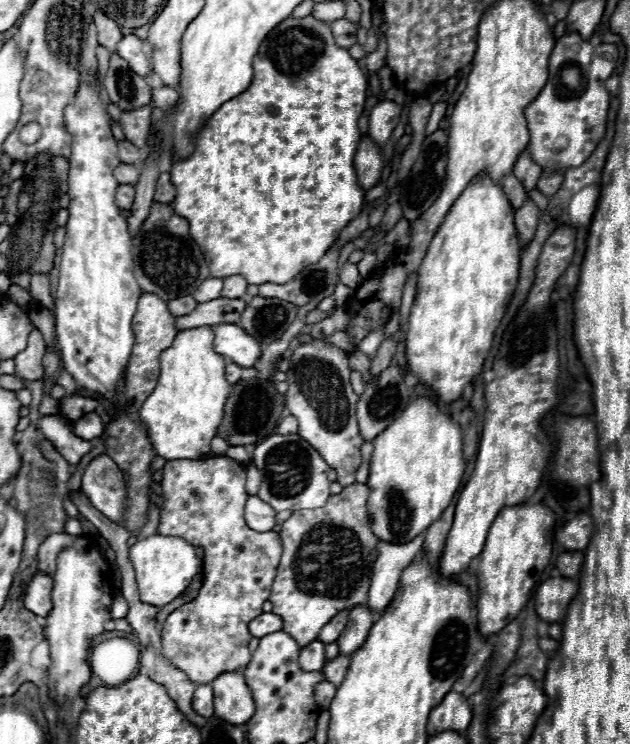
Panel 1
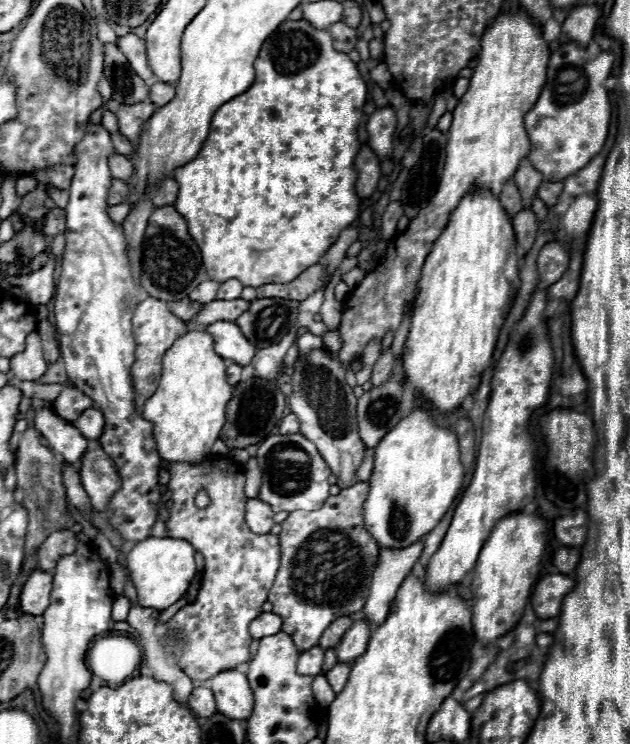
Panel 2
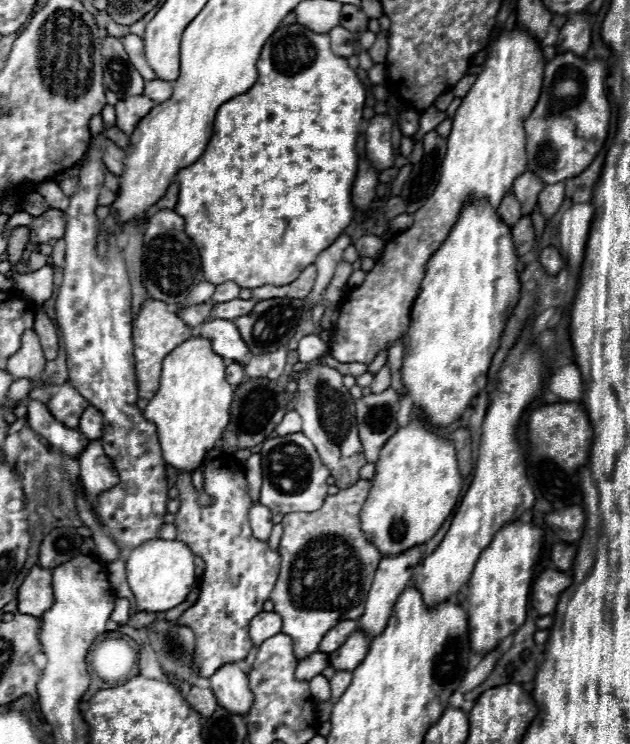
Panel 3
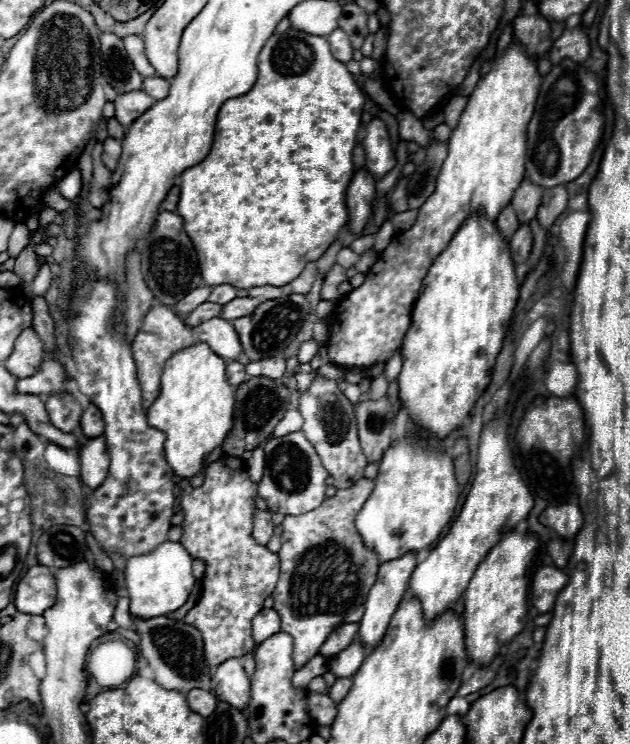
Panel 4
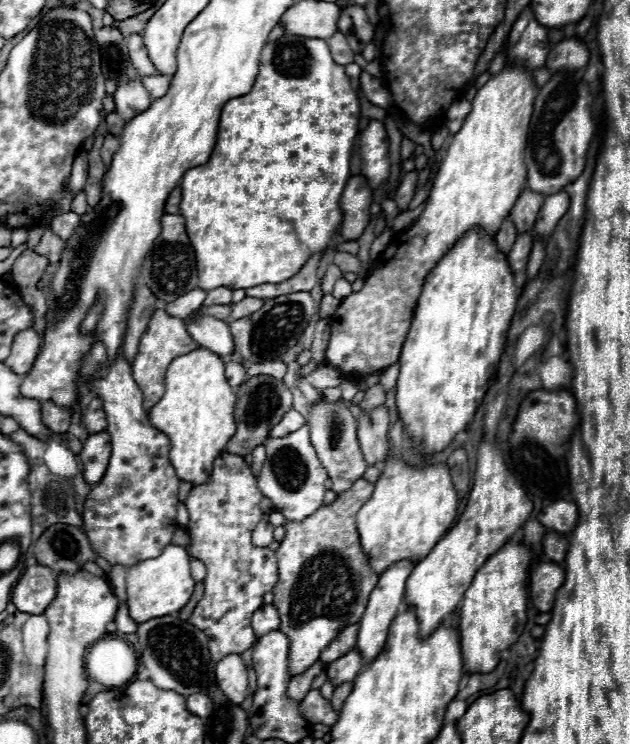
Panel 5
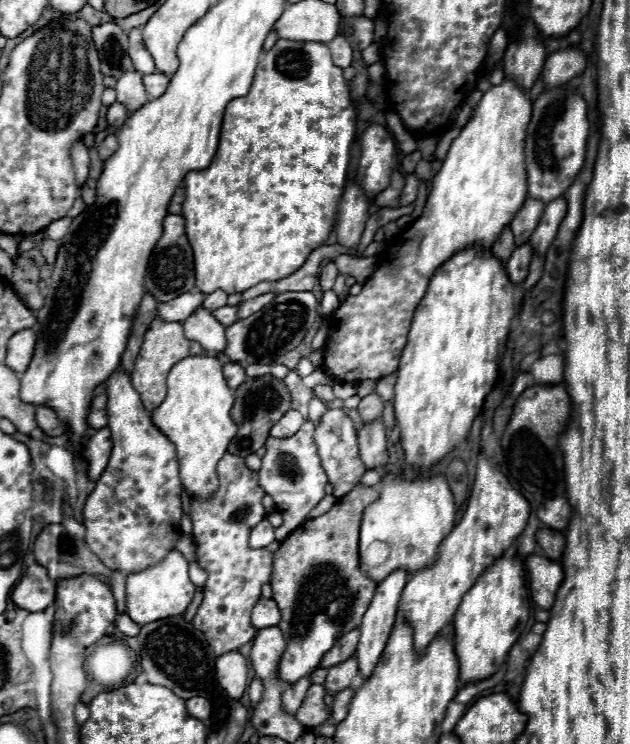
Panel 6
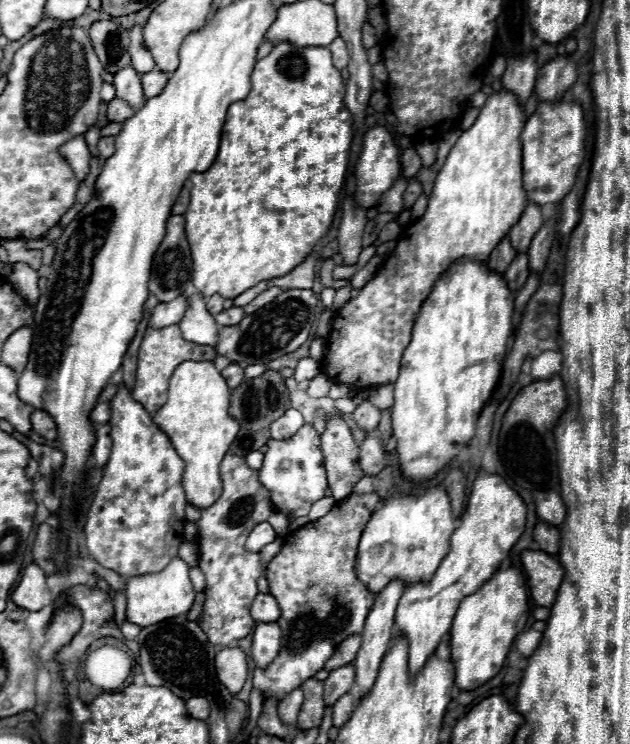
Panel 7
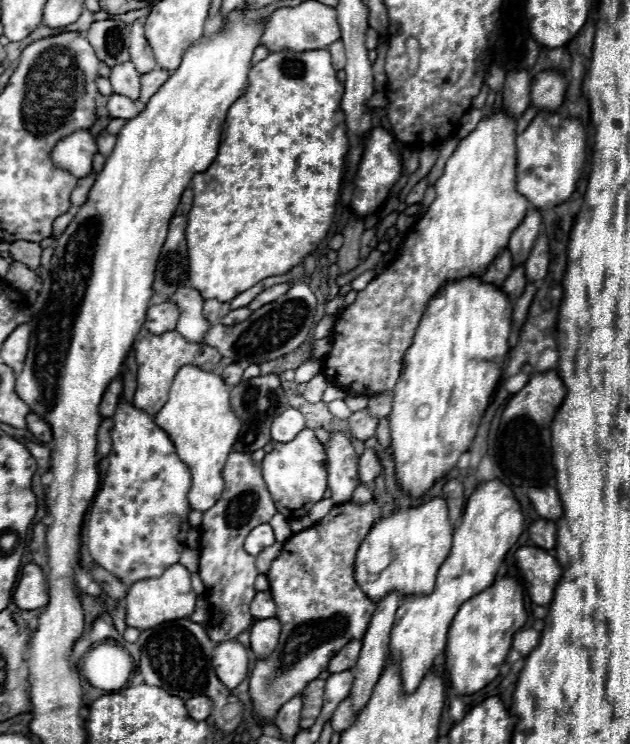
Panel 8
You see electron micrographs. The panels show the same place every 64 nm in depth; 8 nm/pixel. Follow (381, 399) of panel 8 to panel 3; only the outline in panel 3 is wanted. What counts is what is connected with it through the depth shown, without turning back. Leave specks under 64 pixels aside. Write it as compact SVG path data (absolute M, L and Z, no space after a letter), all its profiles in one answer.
M398 340L390 350L388 350L388 366L390 366L390 372L398 372L402 368L402 354L404 354L404 346L402 346L402 340Z

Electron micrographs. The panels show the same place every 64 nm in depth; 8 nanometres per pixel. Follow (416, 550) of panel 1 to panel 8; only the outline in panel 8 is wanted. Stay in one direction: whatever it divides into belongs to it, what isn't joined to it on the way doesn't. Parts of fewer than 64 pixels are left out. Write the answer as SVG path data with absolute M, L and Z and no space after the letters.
M392 592L388 594L386 598L382 598L378 604L376 604L376 612L372 616L372 622L362 638L362 650L360 650L360 656L358 656L358 662L356 662L356 668L352 670L354 672L354 688L352 688L352 694L350 694L350 700L352 700L352 706L354 706L354 712L358 714L370 700L372 696L372 690L376 686L376 680L380 678L384 666L386 666L386 660L388 660L388 640L390 640L390 630L392 630L392 624L394 624L394 616L396 616L396 608L400 604L400 594Z

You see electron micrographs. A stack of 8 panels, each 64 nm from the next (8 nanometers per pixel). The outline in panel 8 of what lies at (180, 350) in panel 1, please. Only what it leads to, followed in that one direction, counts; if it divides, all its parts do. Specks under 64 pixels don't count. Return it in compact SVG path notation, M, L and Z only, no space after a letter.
M184 366L178 370L170 398L164 408L154 416L156 424L168 432L172 438L178 456L190 466L192 472L192 488L188 494L190 508L198 512L206 512L216 504L220 492L224 490L222 470L232 452L232 444L242 428L240 418L230 406L230 392L224 384L222 376L204 372L196 366Z

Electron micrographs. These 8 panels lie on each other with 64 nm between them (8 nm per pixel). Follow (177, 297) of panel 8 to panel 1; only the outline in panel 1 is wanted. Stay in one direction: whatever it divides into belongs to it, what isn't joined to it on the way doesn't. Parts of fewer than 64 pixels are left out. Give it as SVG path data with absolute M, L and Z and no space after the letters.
M216 324L214 336L214 350L242 368L252 368L260 358L260 344L236 324Z

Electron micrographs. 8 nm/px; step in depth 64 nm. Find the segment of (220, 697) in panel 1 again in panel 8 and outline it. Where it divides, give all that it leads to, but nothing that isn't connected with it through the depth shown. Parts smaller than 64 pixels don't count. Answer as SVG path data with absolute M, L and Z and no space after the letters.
M236 640L220 642L212 654L212 666L218 678L234 690L248 676L248 652Z

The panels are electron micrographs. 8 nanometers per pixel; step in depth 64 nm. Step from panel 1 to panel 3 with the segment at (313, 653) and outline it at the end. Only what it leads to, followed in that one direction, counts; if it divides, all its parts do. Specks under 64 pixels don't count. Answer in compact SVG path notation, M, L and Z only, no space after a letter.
M314 652L312 656L298 662L294 676L296 680L312 680L314 676L322 674L326 666L328 666L328 656L324 656L324 652Z

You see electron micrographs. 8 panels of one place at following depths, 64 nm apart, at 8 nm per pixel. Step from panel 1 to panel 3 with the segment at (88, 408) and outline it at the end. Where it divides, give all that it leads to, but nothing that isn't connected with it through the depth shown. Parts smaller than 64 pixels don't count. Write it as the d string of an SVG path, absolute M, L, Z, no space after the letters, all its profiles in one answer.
M64 384L56 388L52 398L46 402L46 406L60 424L64 424L66 428L78 428L78 420L84 408L88 408L90 404L72 386Z

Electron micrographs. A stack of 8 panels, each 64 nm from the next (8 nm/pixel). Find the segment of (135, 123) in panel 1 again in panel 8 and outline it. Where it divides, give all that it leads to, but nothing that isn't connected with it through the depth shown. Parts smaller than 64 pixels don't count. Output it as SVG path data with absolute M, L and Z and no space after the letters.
M122 62L112 66L110 82L114 92L120 92L132 100L138 100L140 94L140 72L136 72L132 62Z

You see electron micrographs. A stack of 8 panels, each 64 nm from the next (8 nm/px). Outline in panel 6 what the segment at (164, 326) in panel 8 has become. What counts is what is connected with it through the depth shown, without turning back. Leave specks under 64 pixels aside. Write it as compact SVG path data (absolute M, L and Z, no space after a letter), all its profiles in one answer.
M186 292L184 296L170 300L168 304L160 304L158 306L158 318L164 322L182 322L202 304L202 300L204 300L204 294Z

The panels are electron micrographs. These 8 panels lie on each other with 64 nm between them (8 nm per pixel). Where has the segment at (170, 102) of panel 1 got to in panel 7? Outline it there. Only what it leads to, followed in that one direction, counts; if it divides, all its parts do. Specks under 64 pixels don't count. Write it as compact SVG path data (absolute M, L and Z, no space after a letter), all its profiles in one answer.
M152 70L152 72L146 72L142 76L142 88L144 88L144 98L150 100L154 96L158 96L162 90L164 90L164 84L168 82L170 74L168 72L160 72L160 70Z

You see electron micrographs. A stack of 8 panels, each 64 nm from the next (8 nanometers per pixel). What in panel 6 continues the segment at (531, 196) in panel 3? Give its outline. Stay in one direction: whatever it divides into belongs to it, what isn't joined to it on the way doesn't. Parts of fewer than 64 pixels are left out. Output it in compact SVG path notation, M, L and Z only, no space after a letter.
M528 200L524 202L524 206L520 208L520 212L516 214L516 218L512 220L510 228L512 228L512 234L514 234L514 242L516 246L522 246L530 240L532 232L536 230L542 214L544 214L544 202L540 200Z

